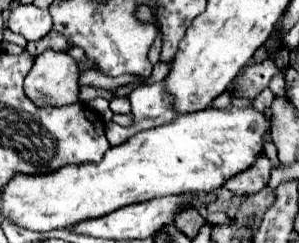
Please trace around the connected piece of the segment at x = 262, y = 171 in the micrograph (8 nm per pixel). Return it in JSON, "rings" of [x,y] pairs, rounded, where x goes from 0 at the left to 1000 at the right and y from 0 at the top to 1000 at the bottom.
{"rings":[[[876,638],[876,646],[863,646],[863,663],[836,695],[823,695],[823,704],[783,720],[776,737],[763,737],[749,753],[749,770],[776,802],[809,802],[809,811],[836,802],[836,794],[856,794],[856,786],[870,786],[896,761],[903,704],[910,704],[903,663],[896,663],[890,638]]]}

